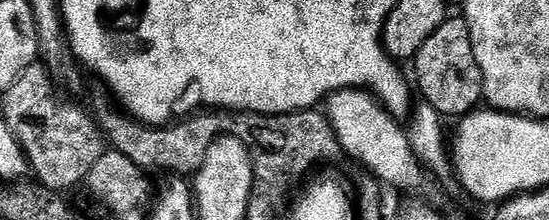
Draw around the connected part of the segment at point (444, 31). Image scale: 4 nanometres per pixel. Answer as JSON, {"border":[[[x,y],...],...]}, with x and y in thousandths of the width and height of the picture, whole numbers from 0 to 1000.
{"border":[[[814,82],[800,132],[769,209],[761,250],[750,273],[750,300],[761,323],[761,382],[769,395],[767,450],[789,491],[809,536],[840,536],[869,495],[880,468],[878,341],[874,300],[867,282],[867,245],[860,227],[860,173],[849,114],[847,86]]]}

